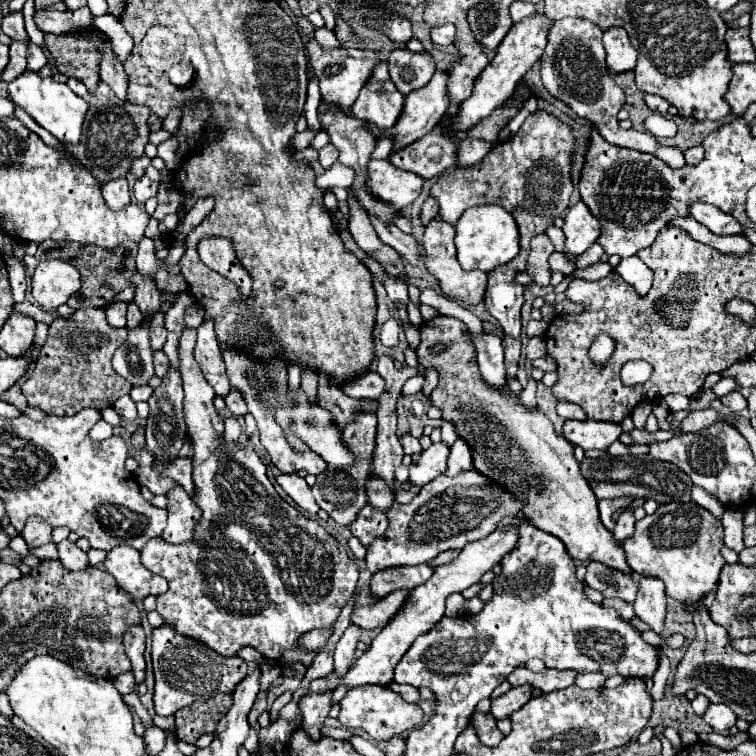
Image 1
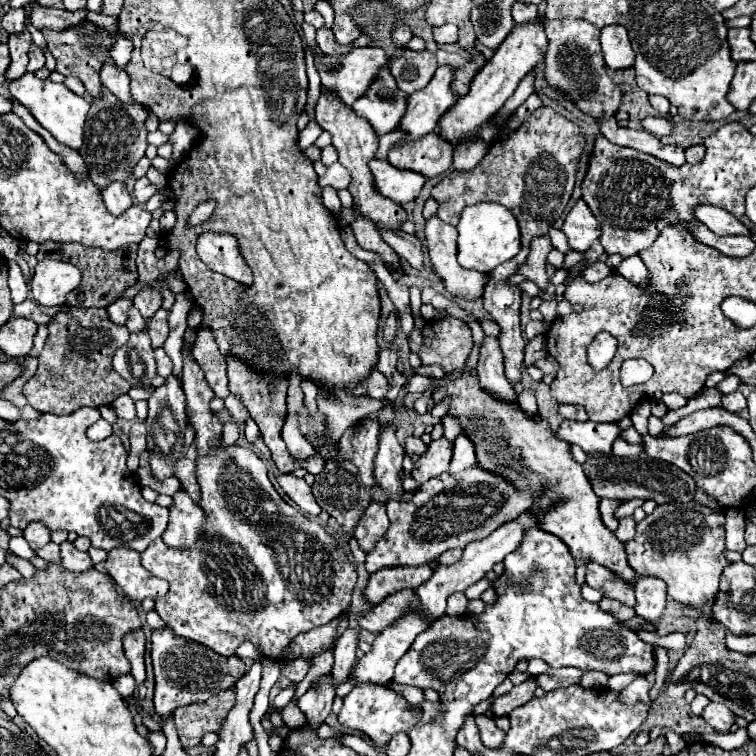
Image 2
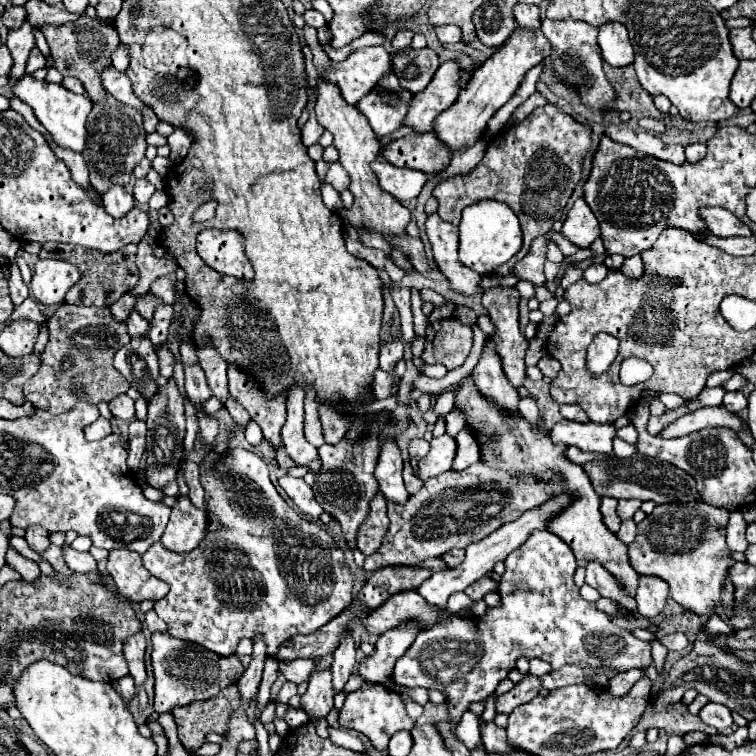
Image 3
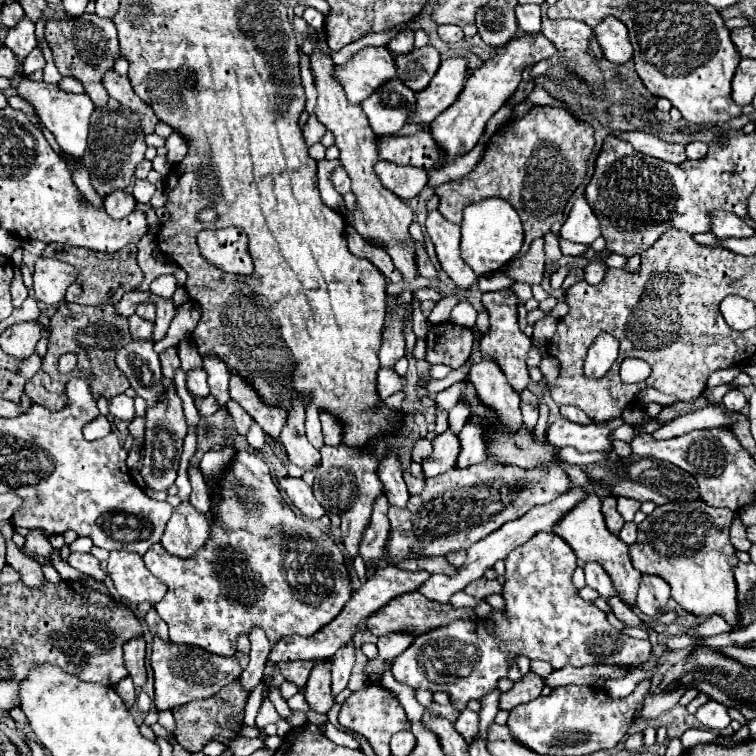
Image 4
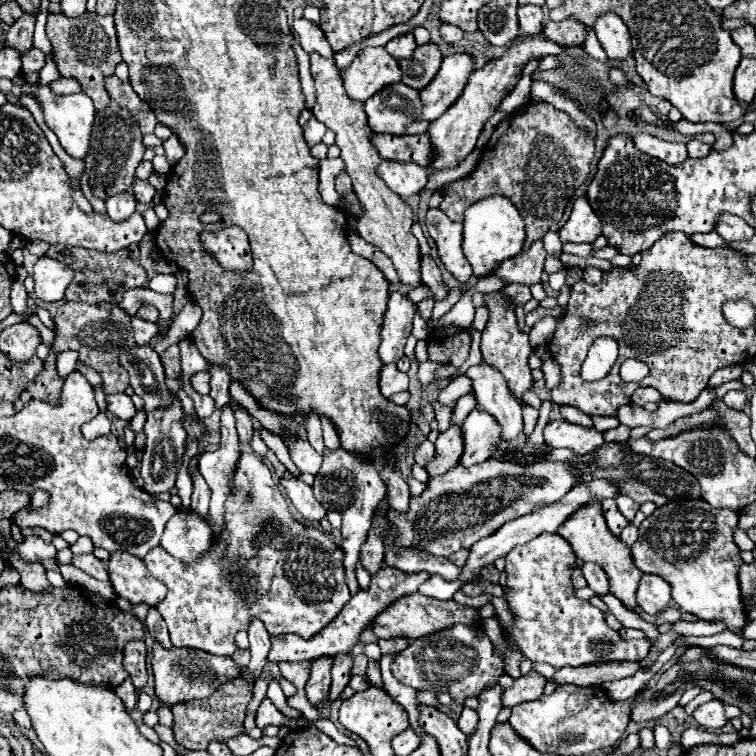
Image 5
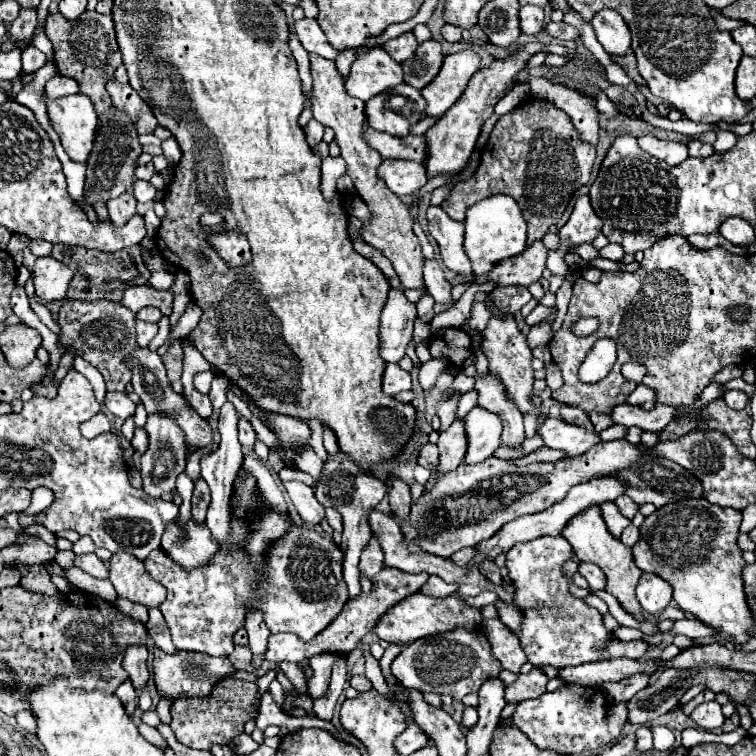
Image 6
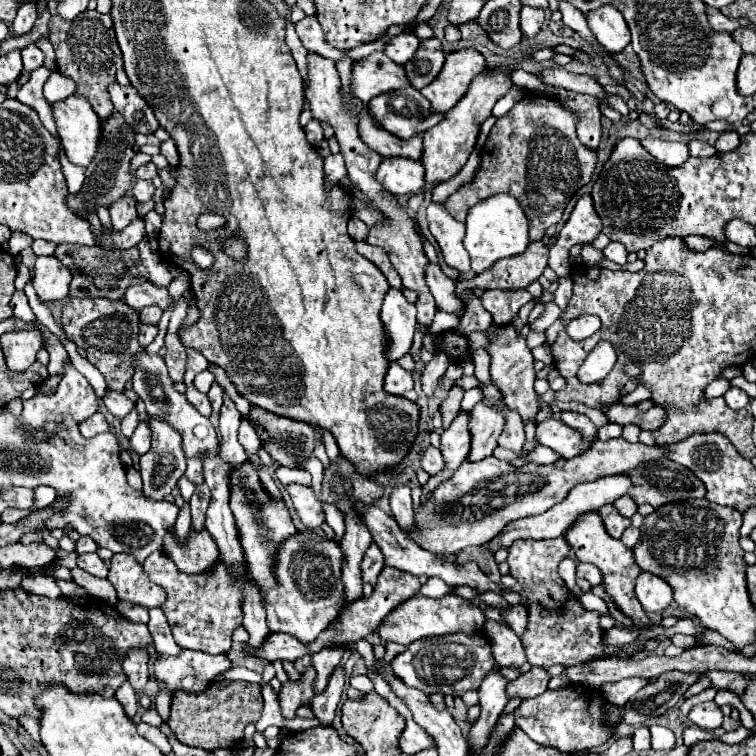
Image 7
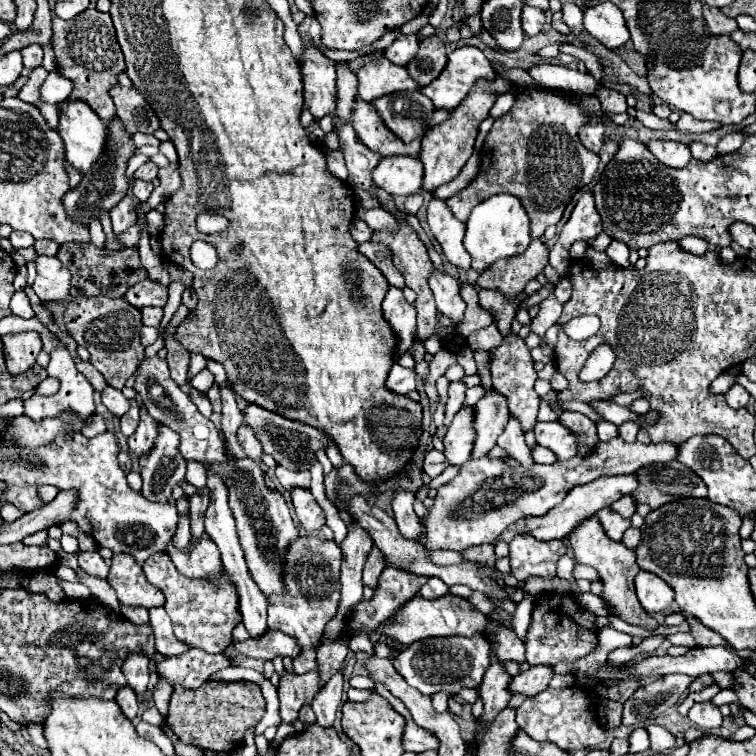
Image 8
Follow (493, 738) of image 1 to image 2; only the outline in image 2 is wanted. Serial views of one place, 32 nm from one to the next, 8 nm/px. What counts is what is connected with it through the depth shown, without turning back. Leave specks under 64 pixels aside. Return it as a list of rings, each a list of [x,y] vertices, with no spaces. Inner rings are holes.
[[[484,714],[476,716],[476,726],[478,726],[478,732],[480,732],[480,740],[486,748],[498,748],[502,744],[504,732],[496,726],[492,716],[490,718],[484,716]]]

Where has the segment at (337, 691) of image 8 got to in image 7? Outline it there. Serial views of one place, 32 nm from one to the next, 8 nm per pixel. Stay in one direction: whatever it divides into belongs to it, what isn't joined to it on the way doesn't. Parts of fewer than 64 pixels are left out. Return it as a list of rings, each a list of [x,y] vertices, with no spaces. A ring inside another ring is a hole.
[[[340,664],[340,668],[336,668],[336,672],[332,672],[330,676],[330,682],[328,682],[328,688],[314,696],[312,698],[312,710],[314,710],[314,716],[322,722],[322,724],[332,724],[334,720],[334,712],[336,712],[336,706],[340,702],[340,696],[342,696],[342,690],[344,690],[344,668]]]

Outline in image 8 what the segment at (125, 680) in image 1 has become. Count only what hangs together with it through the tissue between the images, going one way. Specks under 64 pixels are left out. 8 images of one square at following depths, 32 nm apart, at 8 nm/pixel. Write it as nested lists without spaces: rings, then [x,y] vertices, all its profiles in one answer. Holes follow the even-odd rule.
[[[128,684],[124,688],[120,688],[120,692],[116,694],[116,702],[120,704],[124,716],[128,720],[134,720],[134,716],[138,712],[138,698],[136,698],[136,692],[132,692],[132,688],[128,688]]]

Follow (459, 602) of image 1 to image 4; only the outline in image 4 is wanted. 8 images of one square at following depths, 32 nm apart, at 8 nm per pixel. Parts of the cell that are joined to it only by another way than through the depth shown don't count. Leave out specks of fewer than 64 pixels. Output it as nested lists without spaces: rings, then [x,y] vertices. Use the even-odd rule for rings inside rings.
[[[456,592],[456,594],[450,598],[450,602],[448,602],[448,604],[452,604],[452,608],[464,608],[464,606],[474,608],[478,602],[480,602],[478,598],[472,598],[472,596],[464,594],[464,592]]]

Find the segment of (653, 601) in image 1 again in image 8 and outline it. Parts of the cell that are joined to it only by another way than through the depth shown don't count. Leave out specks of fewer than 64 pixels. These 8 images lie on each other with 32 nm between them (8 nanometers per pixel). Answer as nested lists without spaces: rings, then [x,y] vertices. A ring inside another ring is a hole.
[[[640,570],[636,576],[636,594],[642,608],[648,614],[662,612],[674,602],[672,588],[664,584],[664,580],[660,580],[658,576],[652,576],[650,572],[644,572],[644,570]]]

